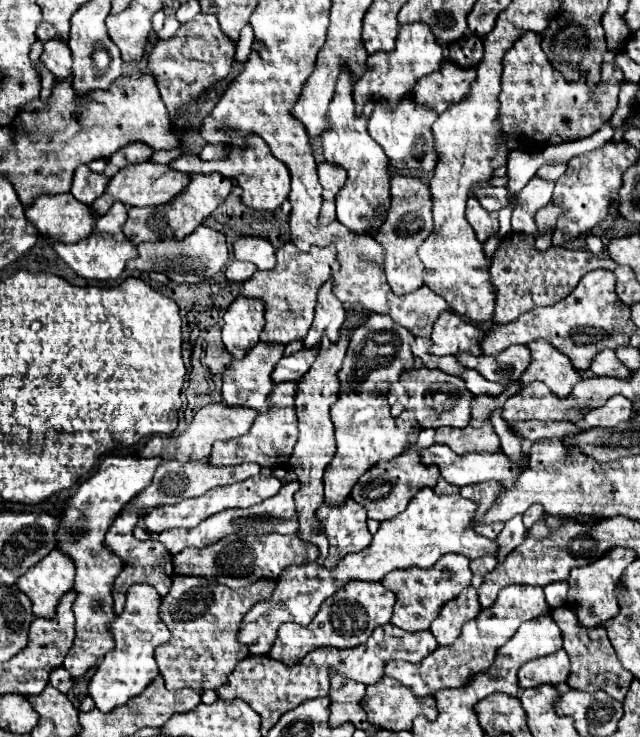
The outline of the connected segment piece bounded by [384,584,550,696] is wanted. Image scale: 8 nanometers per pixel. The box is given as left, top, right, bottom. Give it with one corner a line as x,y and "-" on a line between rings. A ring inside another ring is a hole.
512,584
500,590
494,606
482,610
474,620
464,624
460,638
452,646
436,648
436,652
432,652
420,664
408,664
400,660
390,662
386,664
384,674
412,688
416,696
434,696
440,688
460,688
472,678
472,674
480,674
494,664
498,650
516,634
522,622
534,620
548,612
550,612
550,606
544,598
542,588
528,588
522,584

